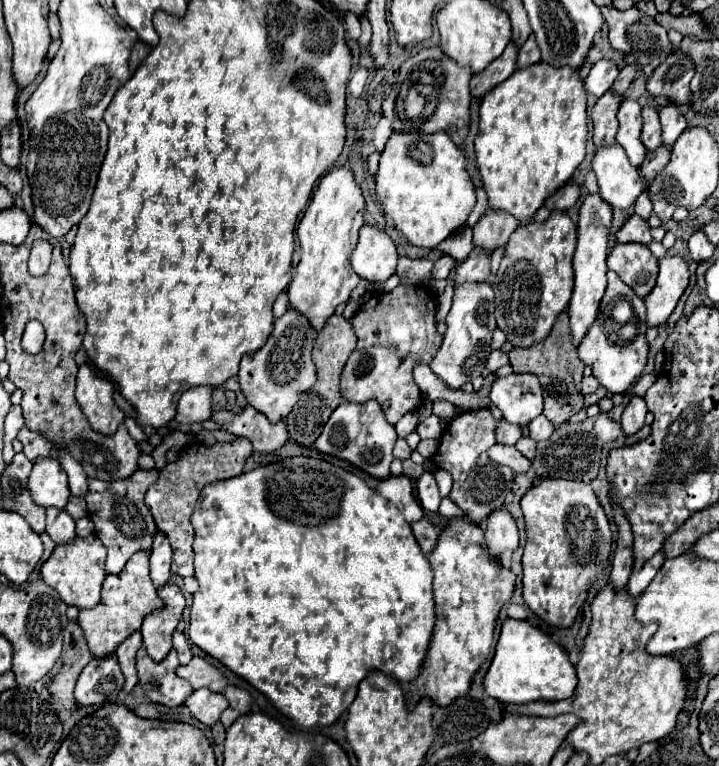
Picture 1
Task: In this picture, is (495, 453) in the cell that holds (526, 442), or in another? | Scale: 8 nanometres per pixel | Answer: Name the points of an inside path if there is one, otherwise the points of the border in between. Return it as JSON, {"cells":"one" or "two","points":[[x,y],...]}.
{"cells":"two","points":[[515,446],[516,449],[518,449],[518,451],[520,451],[520,453],[524,455],[526,459],[529,459],[531,462]]}

